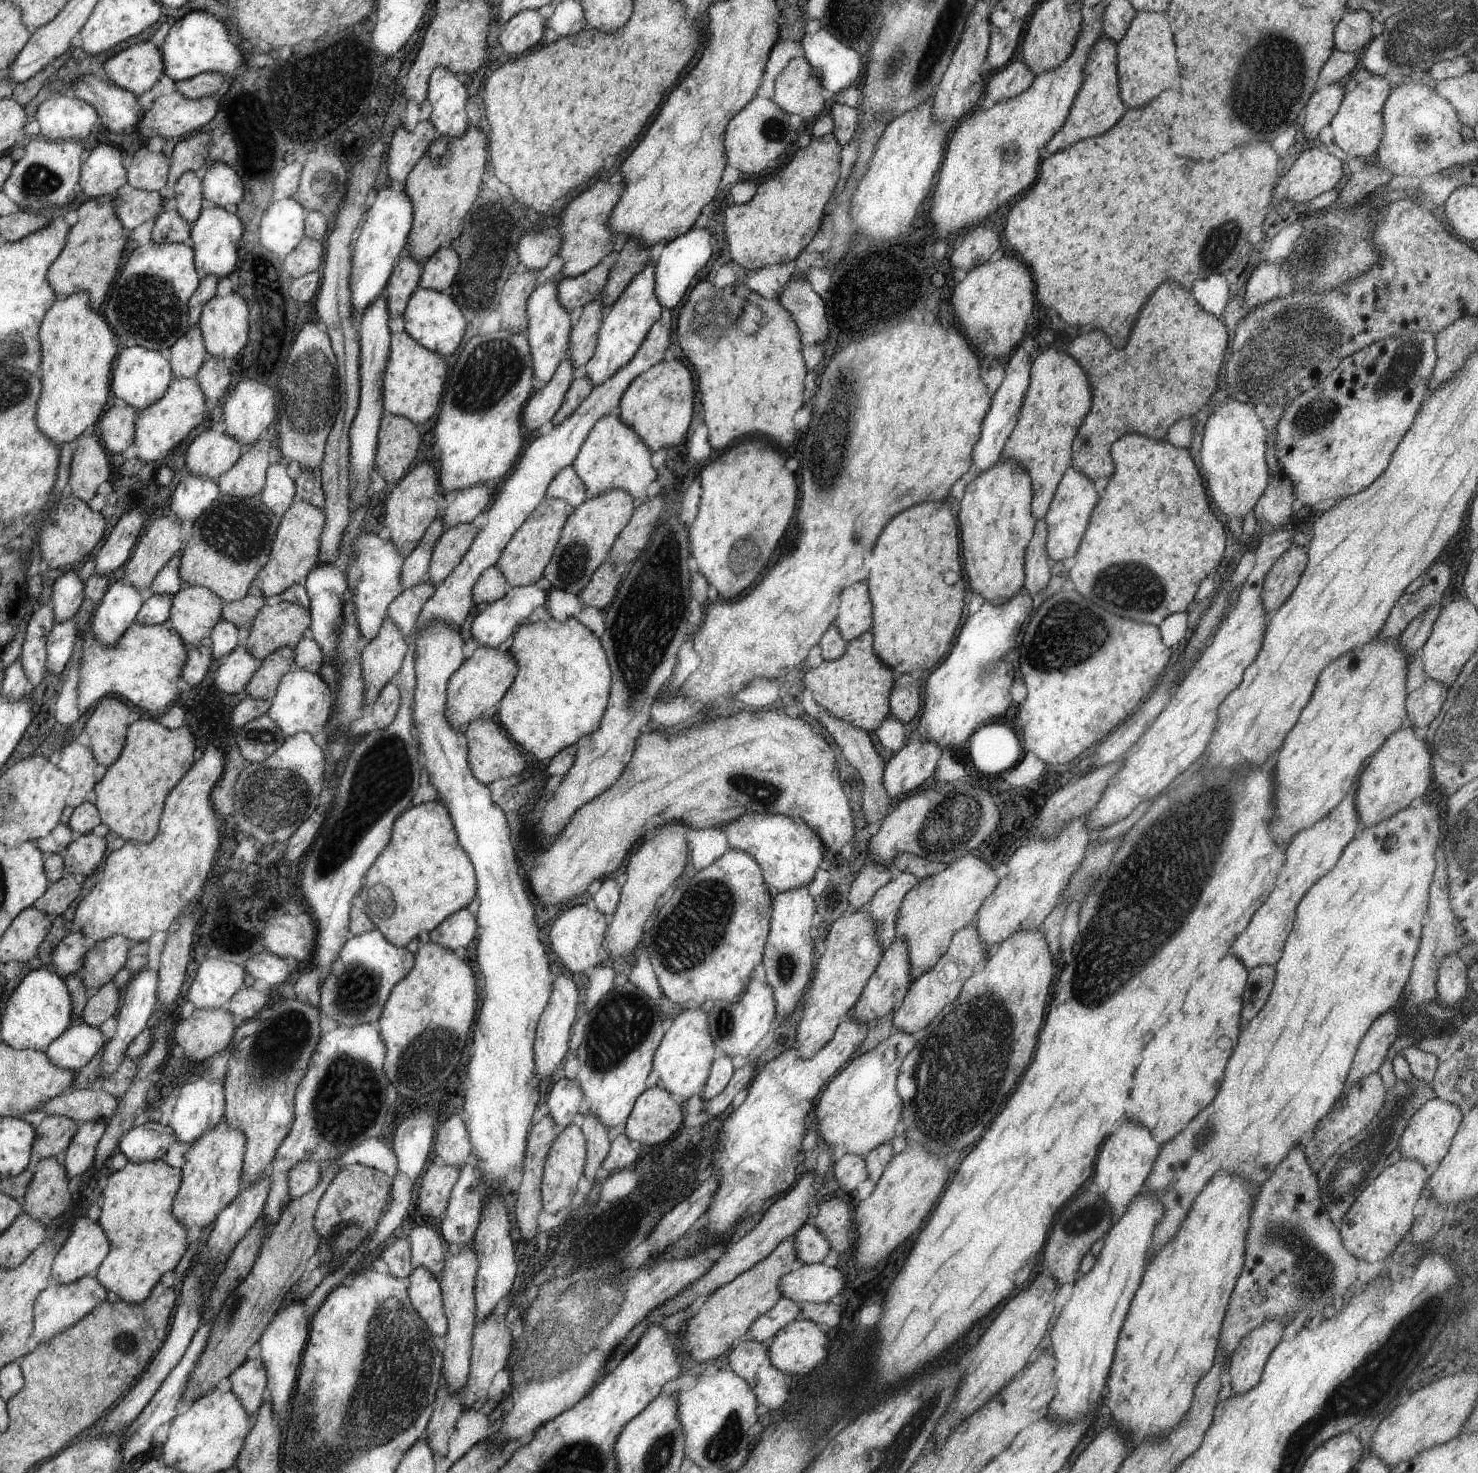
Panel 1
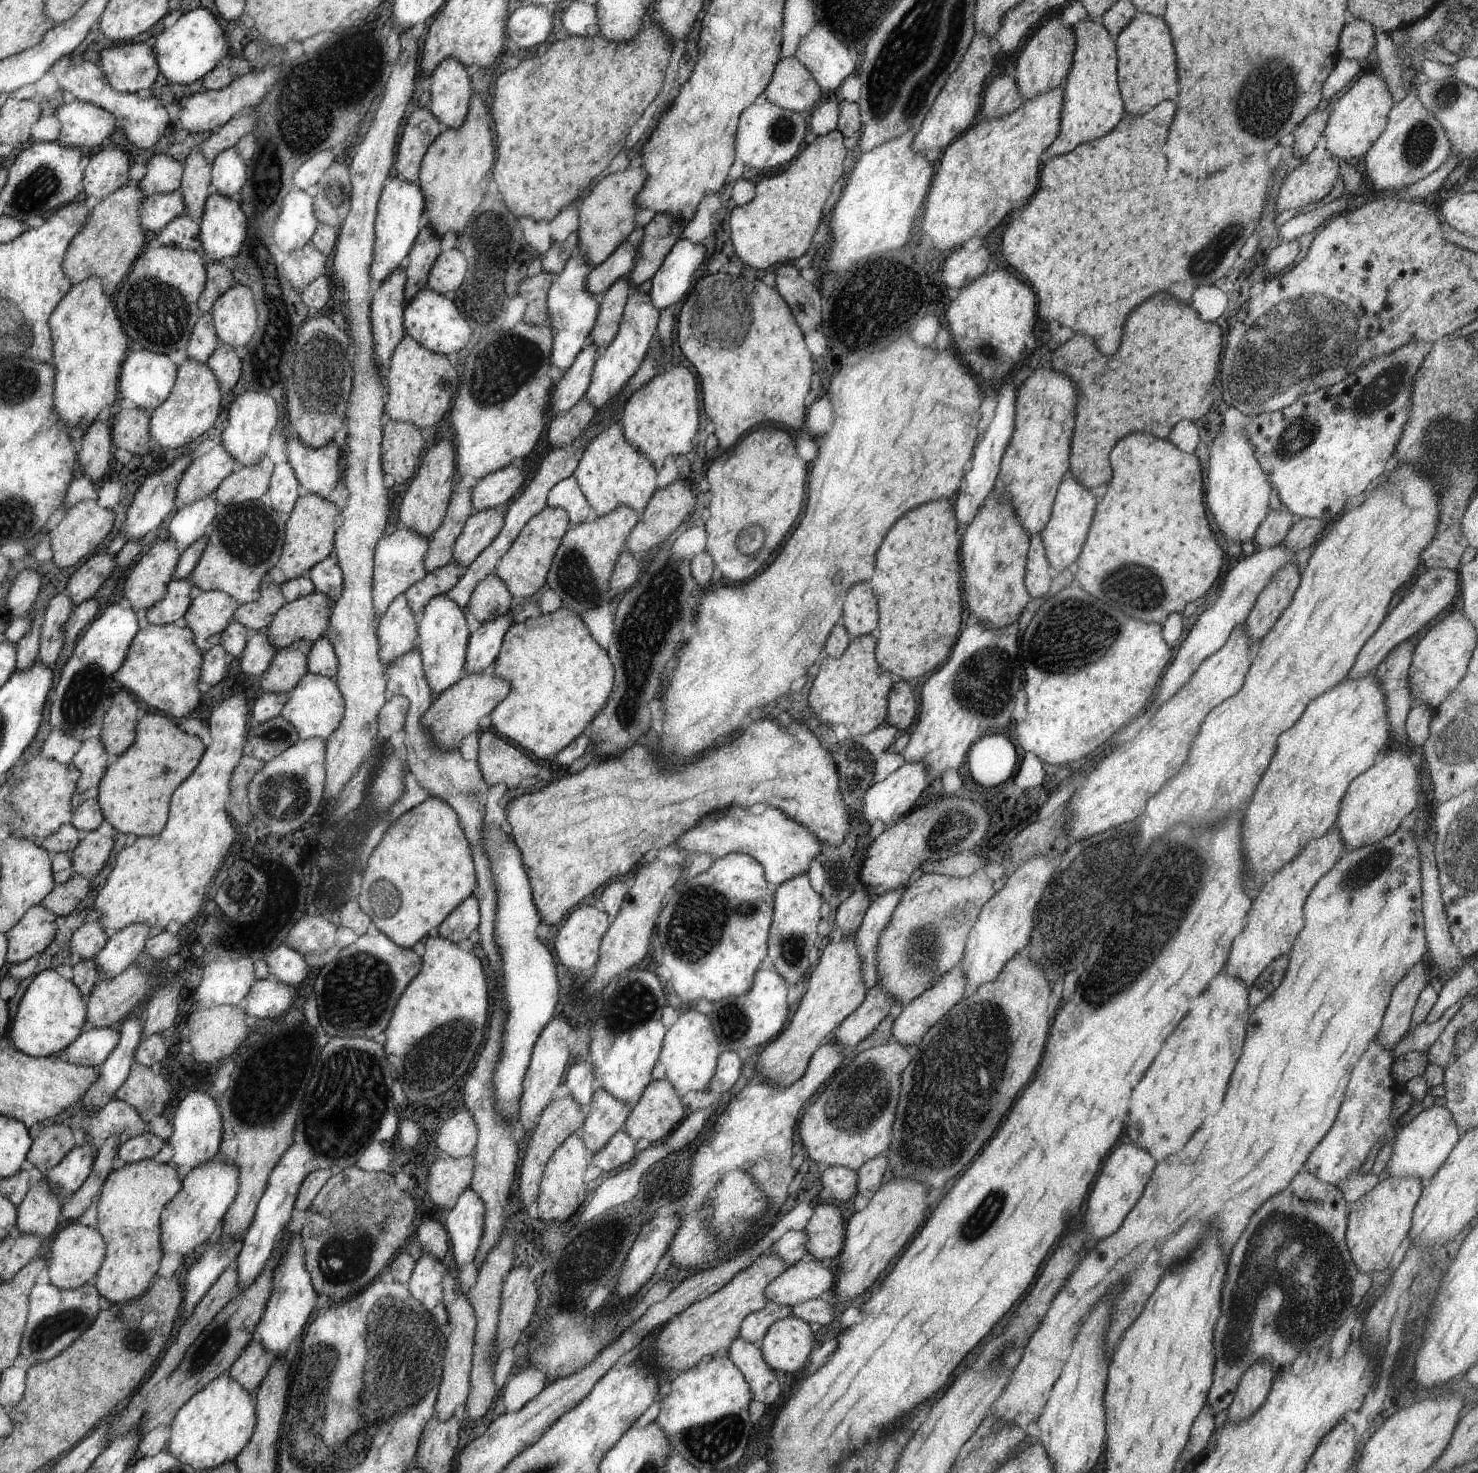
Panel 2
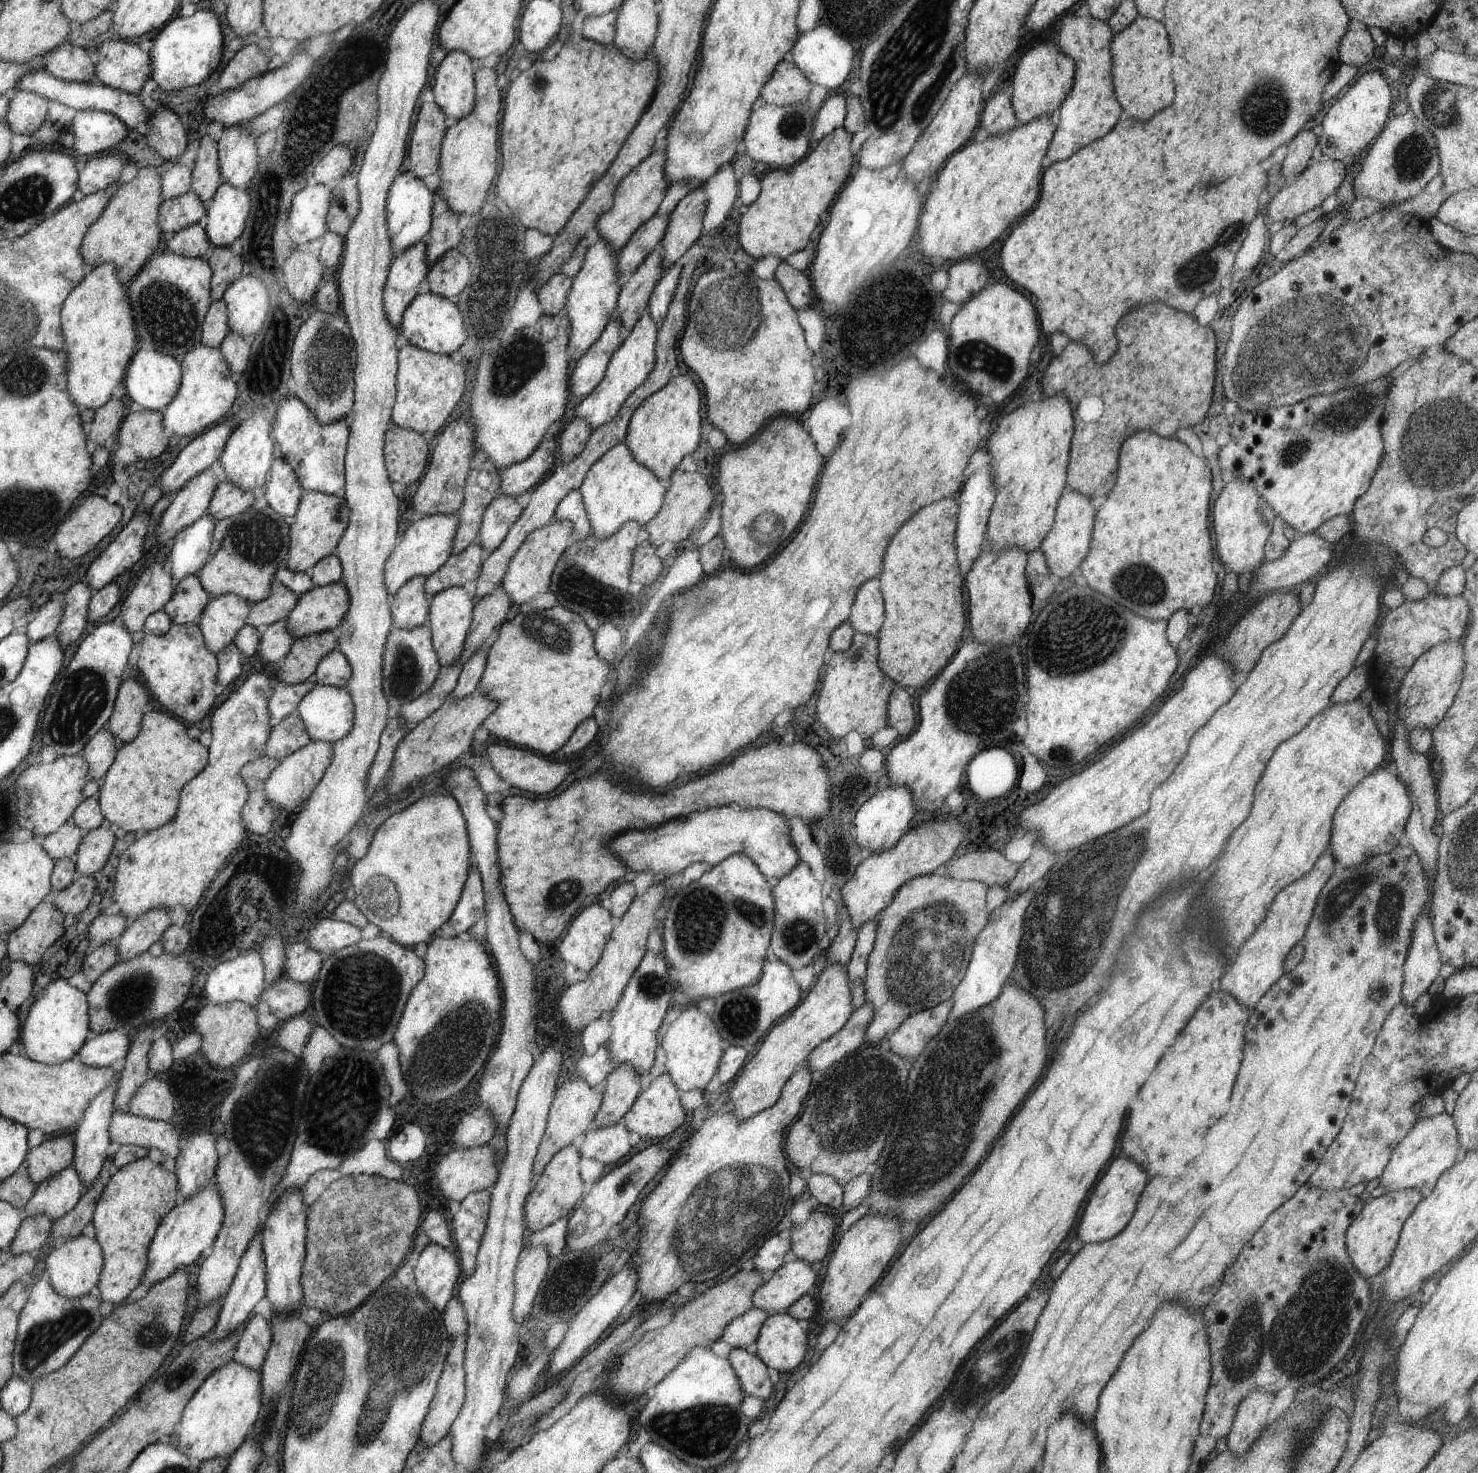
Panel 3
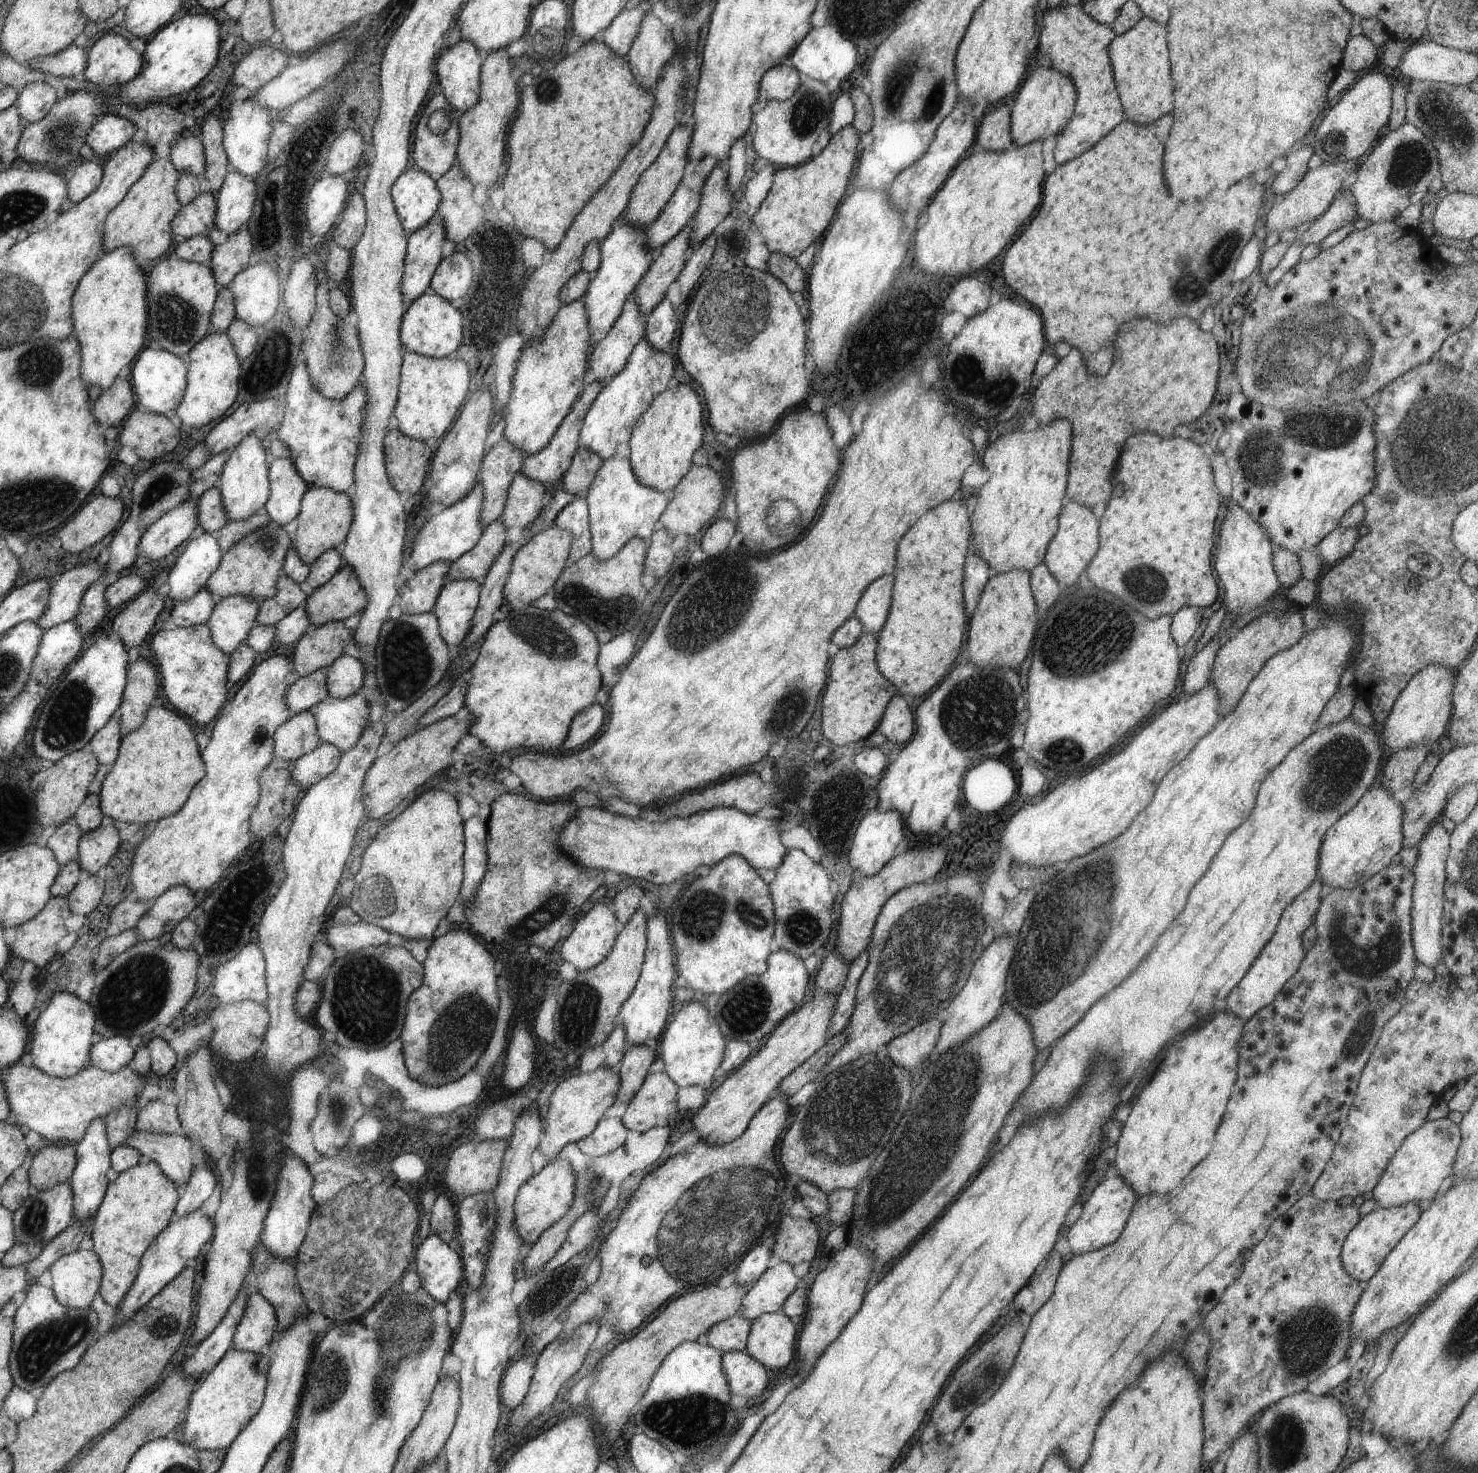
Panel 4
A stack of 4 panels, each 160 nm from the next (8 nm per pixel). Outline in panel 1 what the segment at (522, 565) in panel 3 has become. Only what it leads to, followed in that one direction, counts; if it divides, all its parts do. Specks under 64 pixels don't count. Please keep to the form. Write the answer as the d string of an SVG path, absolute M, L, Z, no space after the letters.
M544 497L542 504L539 504L524 524L516 530L495 564L510 587L527 587L543 583L545 568L553 558L569 511L570 506L566 501Z

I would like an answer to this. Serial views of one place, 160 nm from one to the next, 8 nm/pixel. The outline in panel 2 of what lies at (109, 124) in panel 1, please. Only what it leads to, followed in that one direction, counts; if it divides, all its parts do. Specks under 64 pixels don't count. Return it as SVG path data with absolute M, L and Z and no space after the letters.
M66 55L58 59L49 71L56 76L62 91L69 90L78 100L98 105L119 119L124 118L126 122L120 130L125 134L124 138L138 148L154 146L160 138L165 136L166 130L171 126L170 116L158 97L142 100L136 93L121 93L114 90L106 75L100 70L99 64L84 59L76 60L71 55Z

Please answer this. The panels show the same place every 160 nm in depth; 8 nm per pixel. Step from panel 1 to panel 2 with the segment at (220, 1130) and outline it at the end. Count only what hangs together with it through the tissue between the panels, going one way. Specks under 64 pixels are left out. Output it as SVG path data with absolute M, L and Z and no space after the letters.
M218 1160L193 1168L186 1176L179 1194L165 1207L161 1214L161 1249L163 1254L188 1256L196 1246L204 1244L220 1226L224 1214L237 1196L240 1173L235 1165Z

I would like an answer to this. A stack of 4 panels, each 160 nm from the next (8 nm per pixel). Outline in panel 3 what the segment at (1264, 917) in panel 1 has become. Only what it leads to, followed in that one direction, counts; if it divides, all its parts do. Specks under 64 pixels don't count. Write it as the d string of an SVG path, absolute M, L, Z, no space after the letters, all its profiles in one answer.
M1326 851L1314 868L1302 878L1286 885L1276 896L1262 926L1242 945L1232 968L1222 976L1222 990L1234 996L1242 1006L1252 1010L1265 998L1273 984L1285 973L1286 957L1290 949L1303 940L1311 921L1318 897L1330 877L1339 869L1334 857Z

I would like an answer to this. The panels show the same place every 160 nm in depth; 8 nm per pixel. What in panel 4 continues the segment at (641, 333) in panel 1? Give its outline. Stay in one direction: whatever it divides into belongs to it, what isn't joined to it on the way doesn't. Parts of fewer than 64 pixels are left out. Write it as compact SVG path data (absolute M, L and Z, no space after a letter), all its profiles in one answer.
M644 339L634 347L629 356L625 370L620 371L610 382L605 384L602 392L592 403L586 413L579 446L603 458L612 459L616 446L629 442L639 419L649 410L655 397L666 391L675 383L674 364L669 353L655 351Z

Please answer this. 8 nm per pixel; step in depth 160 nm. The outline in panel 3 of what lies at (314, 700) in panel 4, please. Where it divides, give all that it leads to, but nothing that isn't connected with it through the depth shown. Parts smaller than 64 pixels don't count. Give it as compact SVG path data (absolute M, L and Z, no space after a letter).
M279 681L273 698L270 699L270 726L280 724L284 718L294 713L301 698L304 698L314 687L315 684L312 681L304 681L295 685Z

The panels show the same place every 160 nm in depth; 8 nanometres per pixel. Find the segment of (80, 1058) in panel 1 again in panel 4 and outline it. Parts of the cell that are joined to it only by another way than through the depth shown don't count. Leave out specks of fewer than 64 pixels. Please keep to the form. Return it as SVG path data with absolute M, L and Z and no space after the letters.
M113 1036L98 1041L91 1049L91 1066L109 1073L115 1073L128 1067L134 1058L134 1048L130 1046L128 1037Z

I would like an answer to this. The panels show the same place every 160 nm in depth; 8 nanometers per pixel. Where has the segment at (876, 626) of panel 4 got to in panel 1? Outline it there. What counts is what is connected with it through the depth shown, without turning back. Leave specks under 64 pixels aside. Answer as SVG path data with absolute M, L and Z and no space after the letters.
M860 582L844 588L840 594L840 614L836 618L842 638L850 642L865 632L871 632L872 618L872 602L866 584Z

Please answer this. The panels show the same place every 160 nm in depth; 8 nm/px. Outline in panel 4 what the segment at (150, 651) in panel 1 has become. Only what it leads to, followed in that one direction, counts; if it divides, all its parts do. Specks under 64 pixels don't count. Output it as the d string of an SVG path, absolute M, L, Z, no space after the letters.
M206 625L191 627L168 626L149 642L153 660L162 681L162 690L170 704L198 724L210 724L220 716L220 708L228 700L228 656L214 644L212 632Z

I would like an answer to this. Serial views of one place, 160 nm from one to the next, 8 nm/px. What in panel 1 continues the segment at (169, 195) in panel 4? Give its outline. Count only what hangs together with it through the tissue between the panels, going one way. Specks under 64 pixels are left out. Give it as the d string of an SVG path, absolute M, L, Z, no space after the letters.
M104 195L89 199L77 209L78 222L71 228L66 247L47 273L58 298L89 292L91 301L99 310L107 302L113 282L125 260L124 248L129 240L129 231L122 224L115 207L115 196Z

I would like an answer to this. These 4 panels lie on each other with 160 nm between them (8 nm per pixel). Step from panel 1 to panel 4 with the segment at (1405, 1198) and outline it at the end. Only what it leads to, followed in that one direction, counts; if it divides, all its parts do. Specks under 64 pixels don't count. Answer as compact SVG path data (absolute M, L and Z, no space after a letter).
M1406 1203L1400 1207L1377 1207L1358 1221L1349 1232L1341 1248L1342 1266L1359 1283L1365 1285L1378 1272L1386 1255L1402 1240L1402 1237L1417 1223L1421 1215L1418 1203Z

